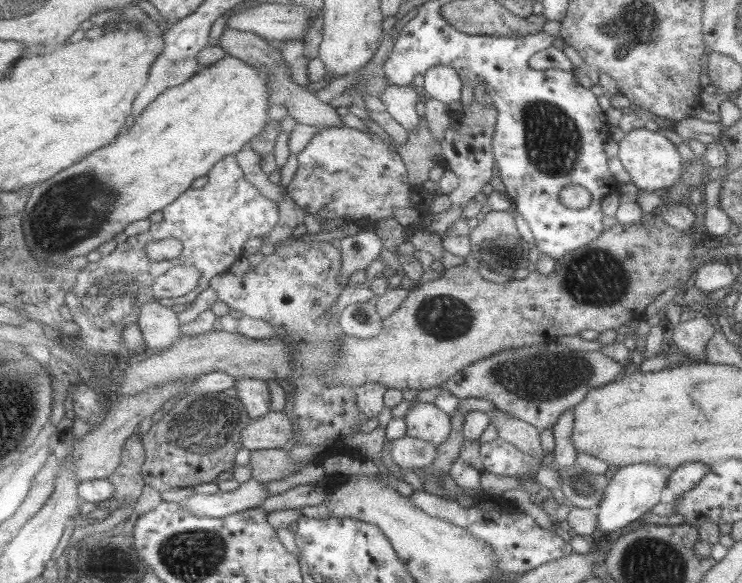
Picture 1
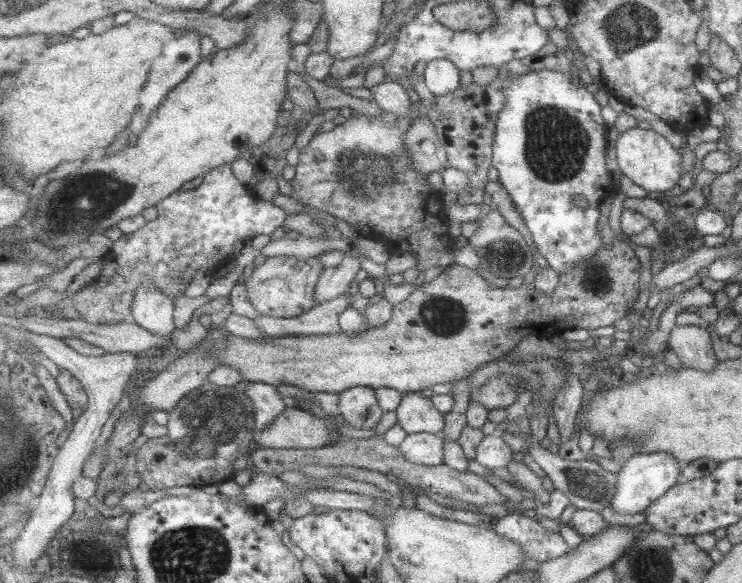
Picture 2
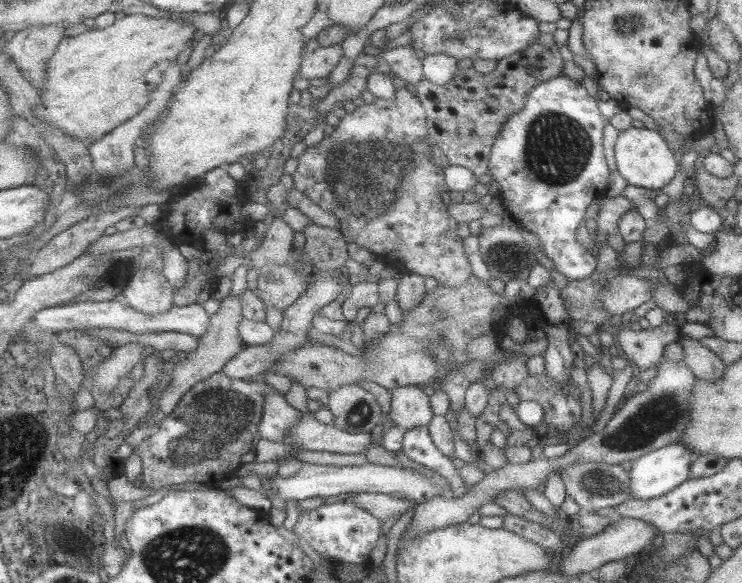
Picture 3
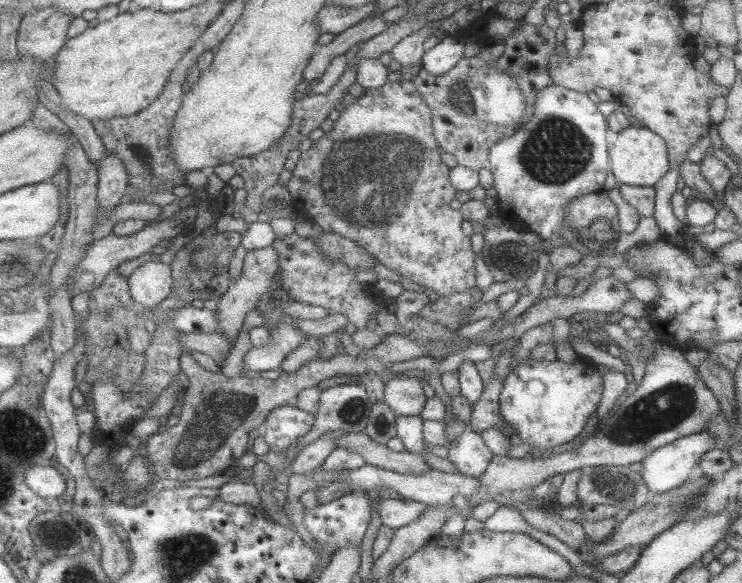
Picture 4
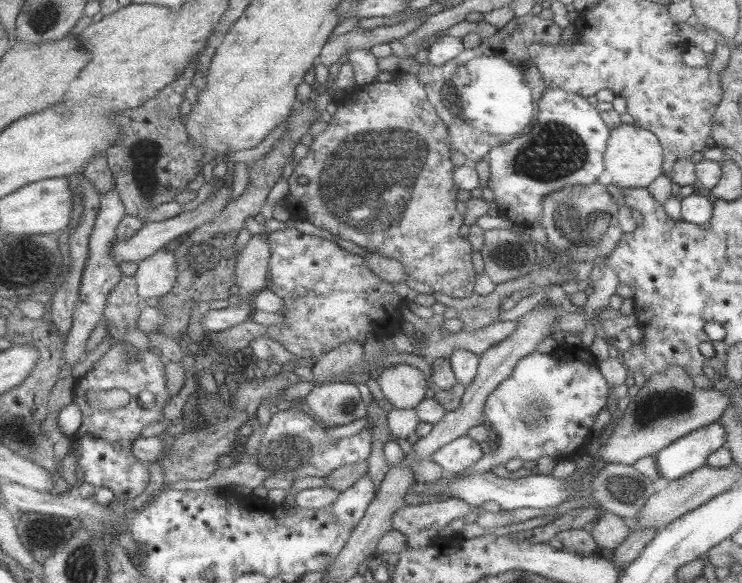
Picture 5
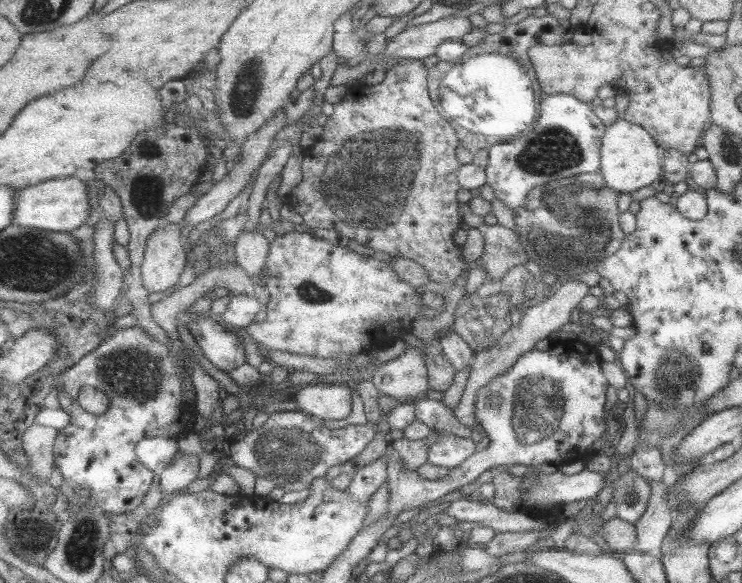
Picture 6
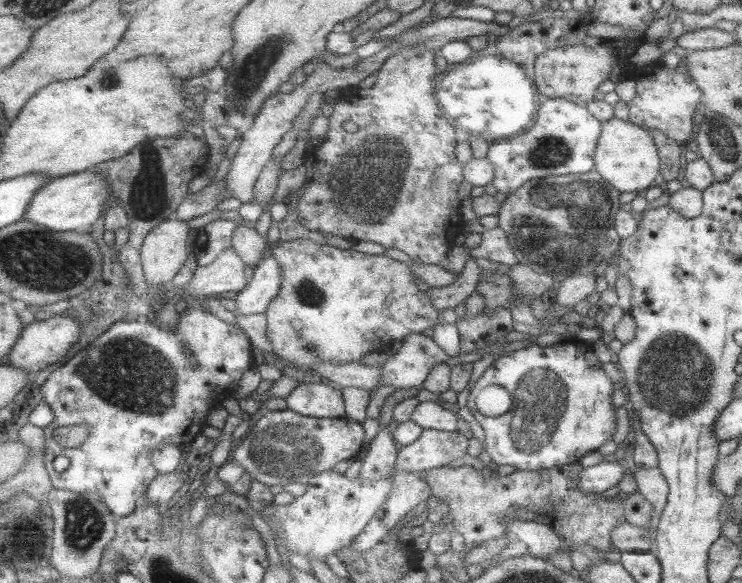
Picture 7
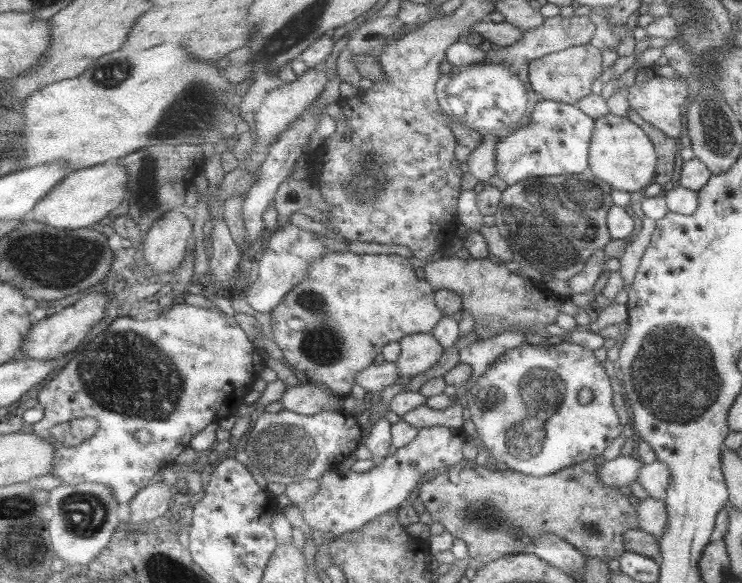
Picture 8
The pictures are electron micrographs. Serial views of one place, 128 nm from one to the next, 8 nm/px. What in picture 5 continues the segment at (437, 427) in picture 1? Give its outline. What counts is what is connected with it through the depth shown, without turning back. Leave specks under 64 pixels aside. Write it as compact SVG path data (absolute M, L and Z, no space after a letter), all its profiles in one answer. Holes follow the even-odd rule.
M415 363L394 364L380 371L376 378L385 397L395 409L418 409L428 396L428 378Z

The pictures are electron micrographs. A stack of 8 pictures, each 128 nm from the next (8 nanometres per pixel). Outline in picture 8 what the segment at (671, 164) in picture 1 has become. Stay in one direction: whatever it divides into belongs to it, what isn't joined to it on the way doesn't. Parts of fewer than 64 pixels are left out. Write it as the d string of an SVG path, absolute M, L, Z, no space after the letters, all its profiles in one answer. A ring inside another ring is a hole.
M610 112L594 119L594 134L590 138L588 162L596 177L618 190L639 196L651 184L656 174L656 151L648 135L627 116L622 118Z

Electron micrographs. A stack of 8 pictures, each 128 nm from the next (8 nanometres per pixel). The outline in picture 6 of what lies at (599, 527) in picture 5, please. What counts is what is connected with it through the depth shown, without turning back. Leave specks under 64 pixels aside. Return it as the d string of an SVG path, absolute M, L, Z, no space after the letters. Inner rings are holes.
M612 517L600 527L599 535L606 541L613 553L624 554L632 552L636 546L636 526L622 518Z

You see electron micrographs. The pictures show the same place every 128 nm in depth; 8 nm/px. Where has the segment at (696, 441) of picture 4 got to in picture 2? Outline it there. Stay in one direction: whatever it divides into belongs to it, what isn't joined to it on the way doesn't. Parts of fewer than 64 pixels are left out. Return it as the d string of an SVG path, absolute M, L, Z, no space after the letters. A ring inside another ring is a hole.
M648 452L648 454L636 453L628 460L622 462L622 468L618 471L618 485L616 493L610 501L610 506L618 514L638 514L646 510L652 502L659 500L662 494L666 494L670 487L673 487L681 480L682 464L671 454L666 452Z

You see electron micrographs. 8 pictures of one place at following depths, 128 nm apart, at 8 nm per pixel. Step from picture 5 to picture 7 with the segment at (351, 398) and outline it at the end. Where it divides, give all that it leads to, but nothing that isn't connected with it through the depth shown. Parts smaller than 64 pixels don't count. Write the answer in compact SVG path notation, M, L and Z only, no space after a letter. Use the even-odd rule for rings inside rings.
M316 379L303 382L287 401L289 409L305 415L318 418L347 416L347 401L343 389L336 390Z

